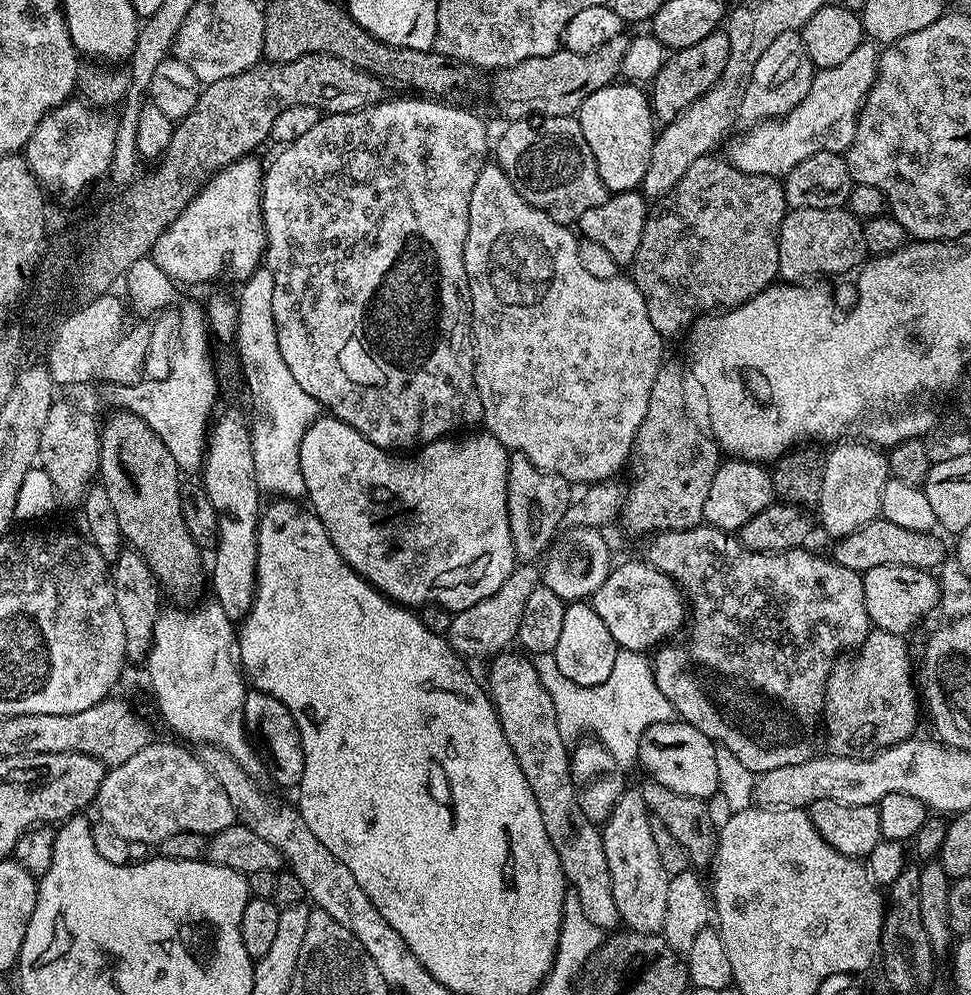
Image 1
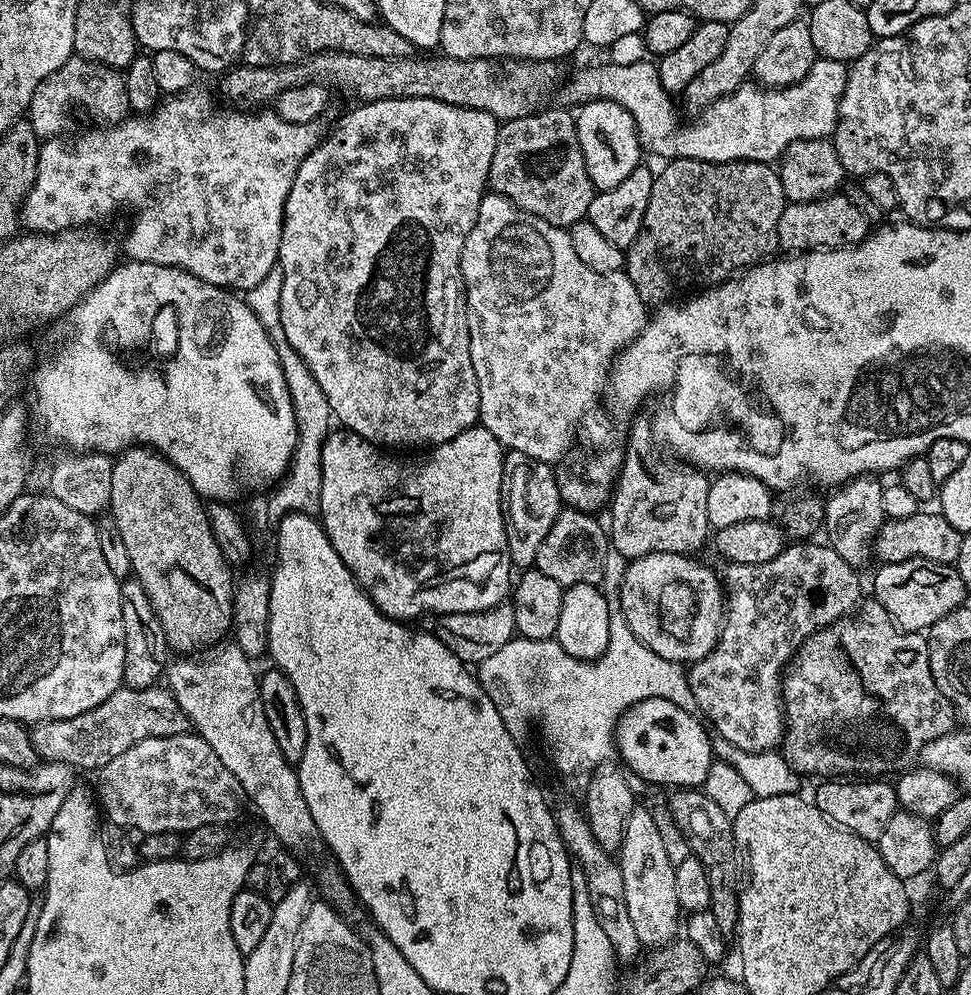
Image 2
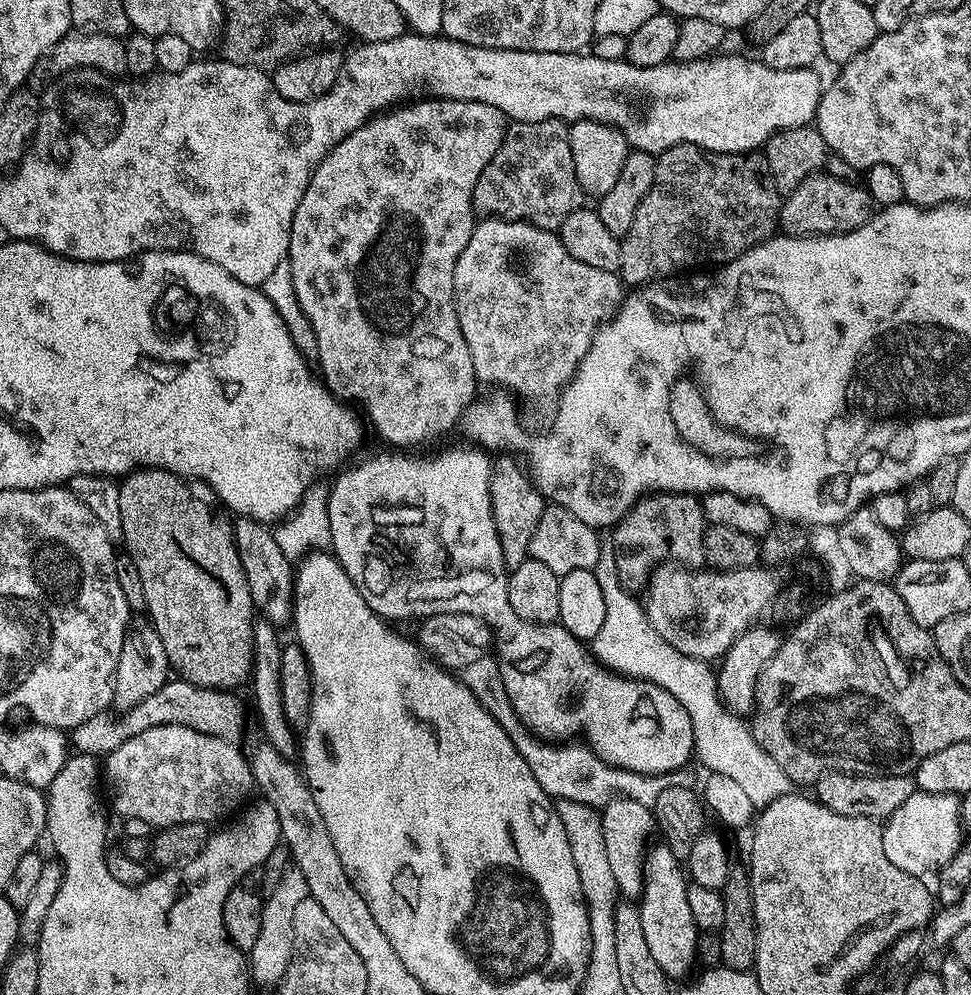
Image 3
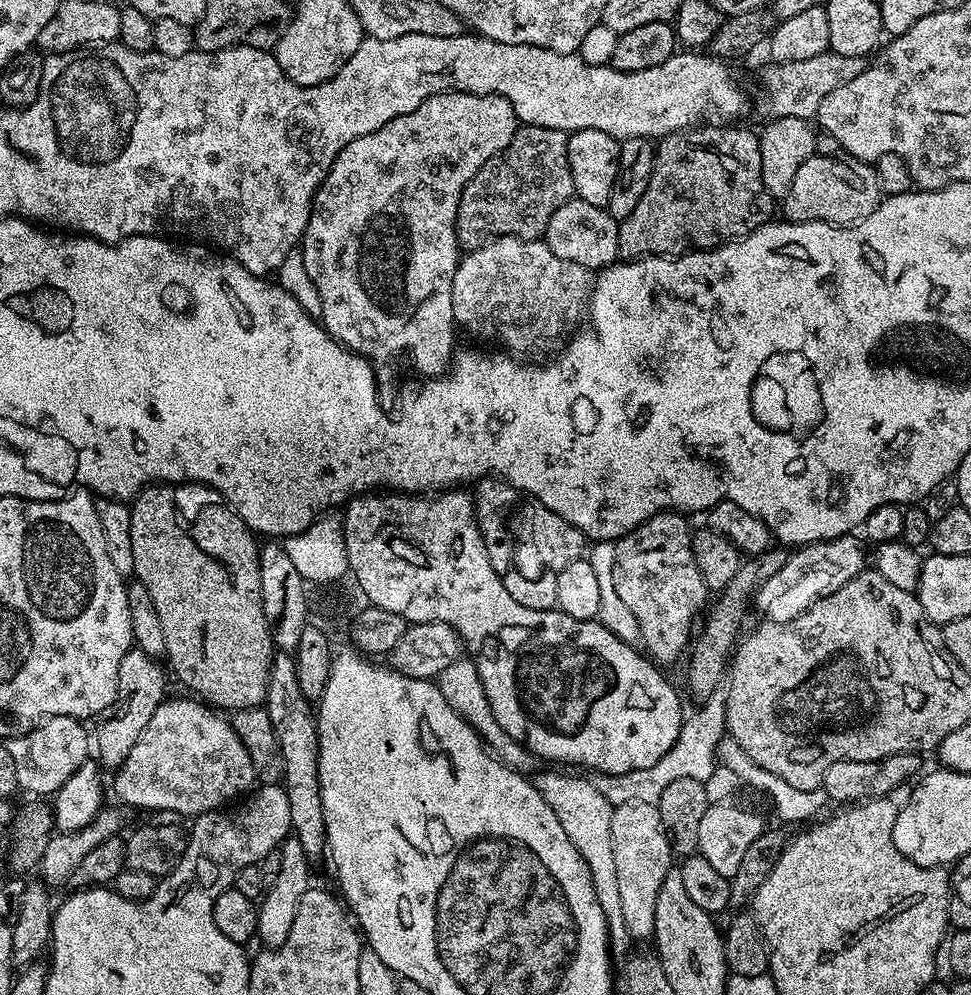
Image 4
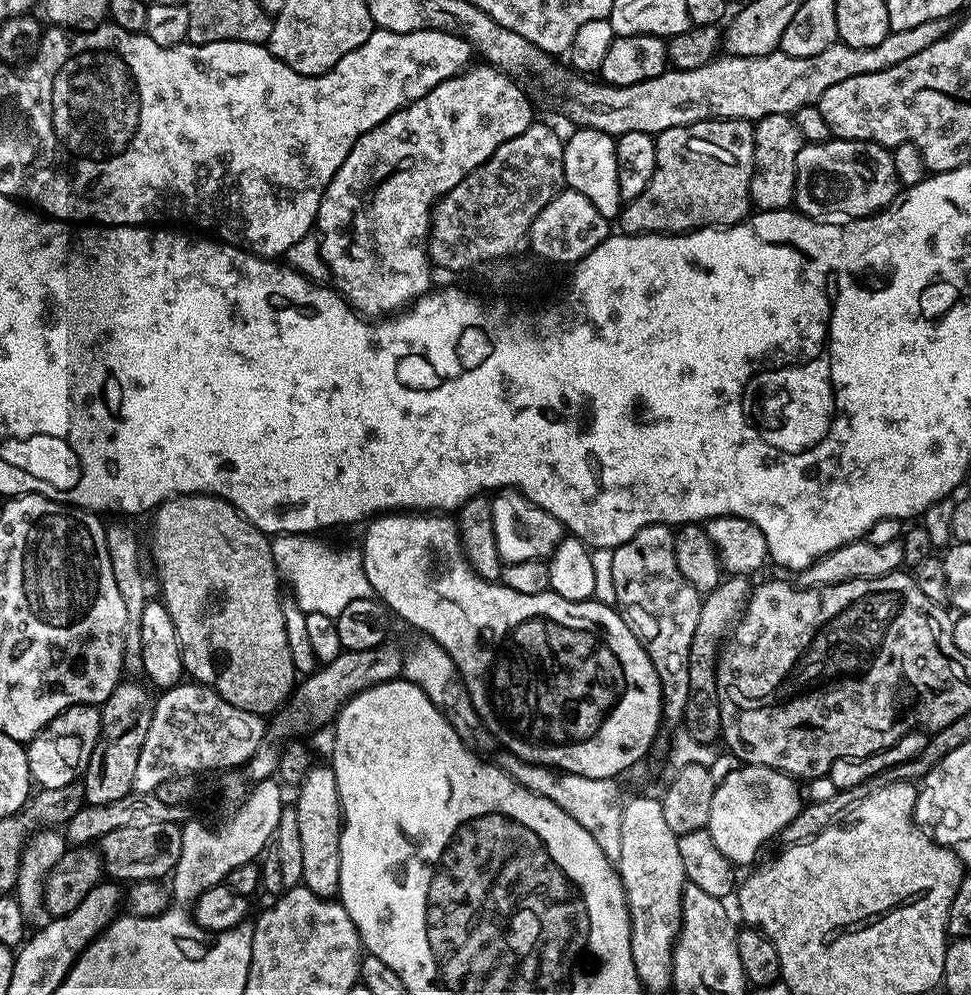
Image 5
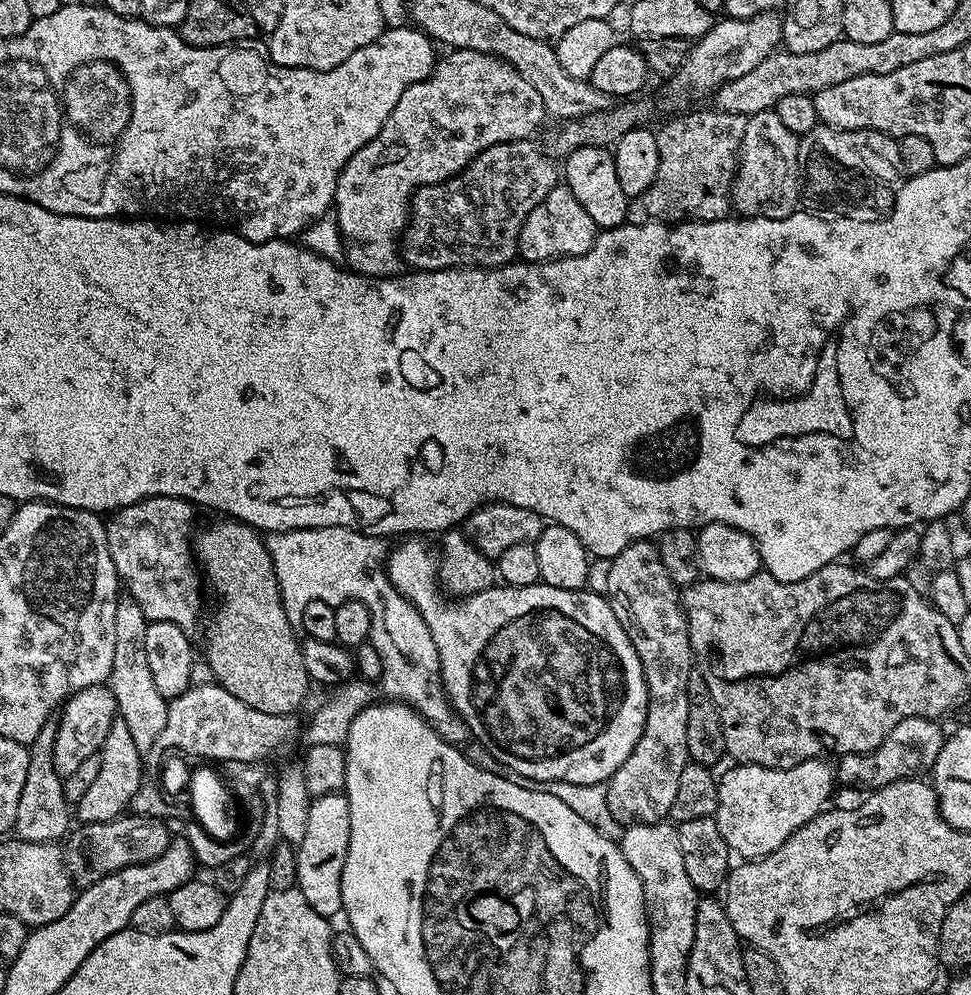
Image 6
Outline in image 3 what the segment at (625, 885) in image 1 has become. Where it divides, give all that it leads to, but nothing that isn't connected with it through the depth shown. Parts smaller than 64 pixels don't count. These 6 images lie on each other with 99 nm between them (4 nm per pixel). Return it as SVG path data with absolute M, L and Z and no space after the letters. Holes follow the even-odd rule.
M657 842L644 853L644 889L638 897L642 918L642 931L654 962L662 966L669 978L684 976L697 963L696 942L698 929L694 916L690 914L690 902L686 902L689 881L685 869L668 845Z

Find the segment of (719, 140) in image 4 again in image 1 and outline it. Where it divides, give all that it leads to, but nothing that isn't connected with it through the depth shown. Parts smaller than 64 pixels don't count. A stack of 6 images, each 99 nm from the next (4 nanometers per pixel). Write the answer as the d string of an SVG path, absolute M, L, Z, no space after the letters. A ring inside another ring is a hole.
M712 154L698 158L698 162L691 164L690 170L686 170L686 174L682 174L682 178L672 187L671 192L657 203L660 205L657 208L655 205L649 211L648 221L642 230L642 243L638 245L638 254L634 254L630 265L630 271L632 271L630 272L630 279L636 283L646 302L646 314L650 314L650 322L654 322L654 330L658 330L658 334L665 338L680 336L683 332L685 335L701 316L716 314L729 308L737 308L738 305L746 303L750 298L762 294L762 290L766 290L771 284L777 283L780 275L778 238L784 215L790 210L784 197L783 183L774 176L746 174L735 168L727 159L715 160L716 158Z

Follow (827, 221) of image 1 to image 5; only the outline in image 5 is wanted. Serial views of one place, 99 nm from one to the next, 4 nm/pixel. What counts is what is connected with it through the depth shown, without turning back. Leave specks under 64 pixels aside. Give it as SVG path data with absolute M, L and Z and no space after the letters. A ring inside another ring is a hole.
M831 138L820 143L805 143L798 150L796 167L795 207L805 216L813 218L859 218L873 216L888 207L898 195L898 181L894 174L894 158L891 151L880 144L861 140L837 140Z

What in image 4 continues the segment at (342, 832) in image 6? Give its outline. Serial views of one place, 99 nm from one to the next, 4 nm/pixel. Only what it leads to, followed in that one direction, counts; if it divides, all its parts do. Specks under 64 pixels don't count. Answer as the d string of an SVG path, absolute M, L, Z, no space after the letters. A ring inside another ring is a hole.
M277 651L272 658L272 669L268 679L262 705L266 718L276 735L278 750L284 767L282 789L288 795L286 806L290 810L290 822L294 839L302 842L302 850L306 850L309 861L316 862L325 855L328 847L328 831L322 810L322 790L318 774L318 734L316 733L316 717L313 705L304 697L298 686L296 662L289 653Z

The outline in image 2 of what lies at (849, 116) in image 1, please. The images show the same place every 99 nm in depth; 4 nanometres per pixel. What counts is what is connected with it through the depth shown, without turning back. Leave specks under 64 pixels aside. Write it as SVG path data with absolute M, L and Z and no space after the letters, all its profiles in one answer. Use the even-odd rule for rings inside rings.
M817 58L806 78L797 84L785 88L766 88L756 82L745 82L729 96L723 96L703 109L693 119L697 119L693 124L676 128L680 120L672 105L673 97L662 86L660 69L655 63L651 64L647 59L636 62L634 66L603 63L593 68L580 68L573 76L571 73L567 77L563 88L569 105L588 104L591 100L618 102L618 106L630 110L636 123L640 147L645 153L719 164L735 160L772 164L779 161L794 142L831 137L836 130L838 106L846 90L849 69L848 64L837 60Z

